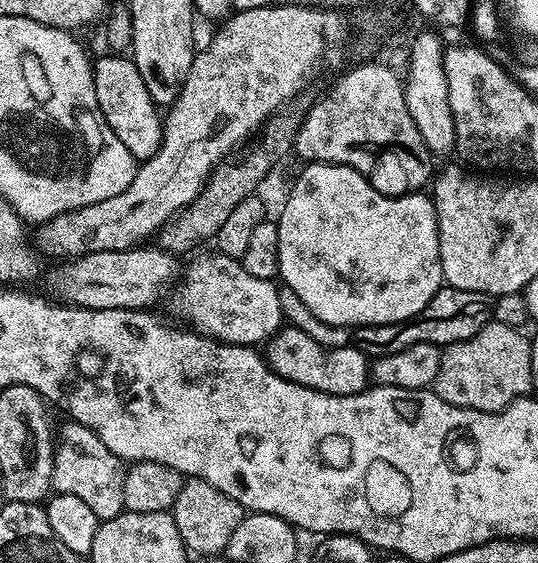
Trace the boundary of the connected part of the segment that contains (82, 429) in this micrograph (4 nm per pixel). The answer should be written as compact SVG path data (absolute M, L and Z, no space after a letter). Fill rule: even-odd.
M75 422L59 425L56 457L52 467L51 491L56 494L74 494L82 498L100 521L109 520L125 511L124 483L126 482L126 464L113 452L106 450L106 442L98 438L86 426Z

